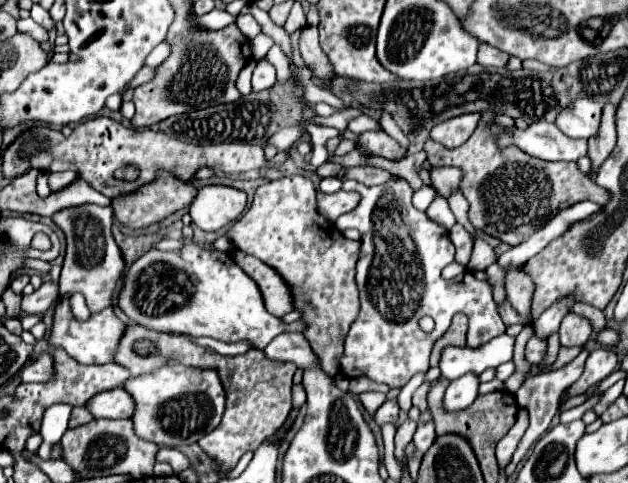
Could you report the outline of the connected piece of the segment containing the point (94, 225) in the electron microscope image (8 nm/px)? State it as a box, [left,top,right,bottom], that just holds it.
[52,205,126,313]

